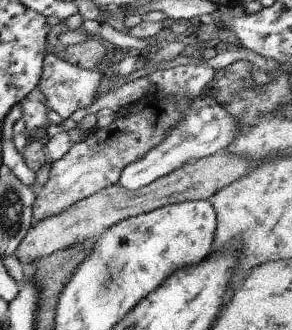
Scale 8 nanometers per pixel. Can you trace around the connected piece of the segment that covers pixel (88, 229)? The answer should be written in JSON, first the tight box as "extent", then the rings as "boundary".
{"extent":[16,151,250,264],"boundary":[[[219,151],[215,154],[186,162],[183,166],[176,168],[165,176],[155,179],[152,183],[137,189],[126,191],[113,186],[97,191],[87,198],[77,201],[74,205],[63,209],[56,215],[37,220],[27,229],[25,236],[17,245],[16,258],[20,264],[37,264],[40,260],[47,258],[51,253],[65,250],[74,244],[85,240],[97,239],[111,225],[129,217],[146,213],[165,205],[185,202],[190,200],[207,200],[219,189],[230,185],[233,181],[240,179],[248,172],[250,162],[246,158],[239,158]]]}

